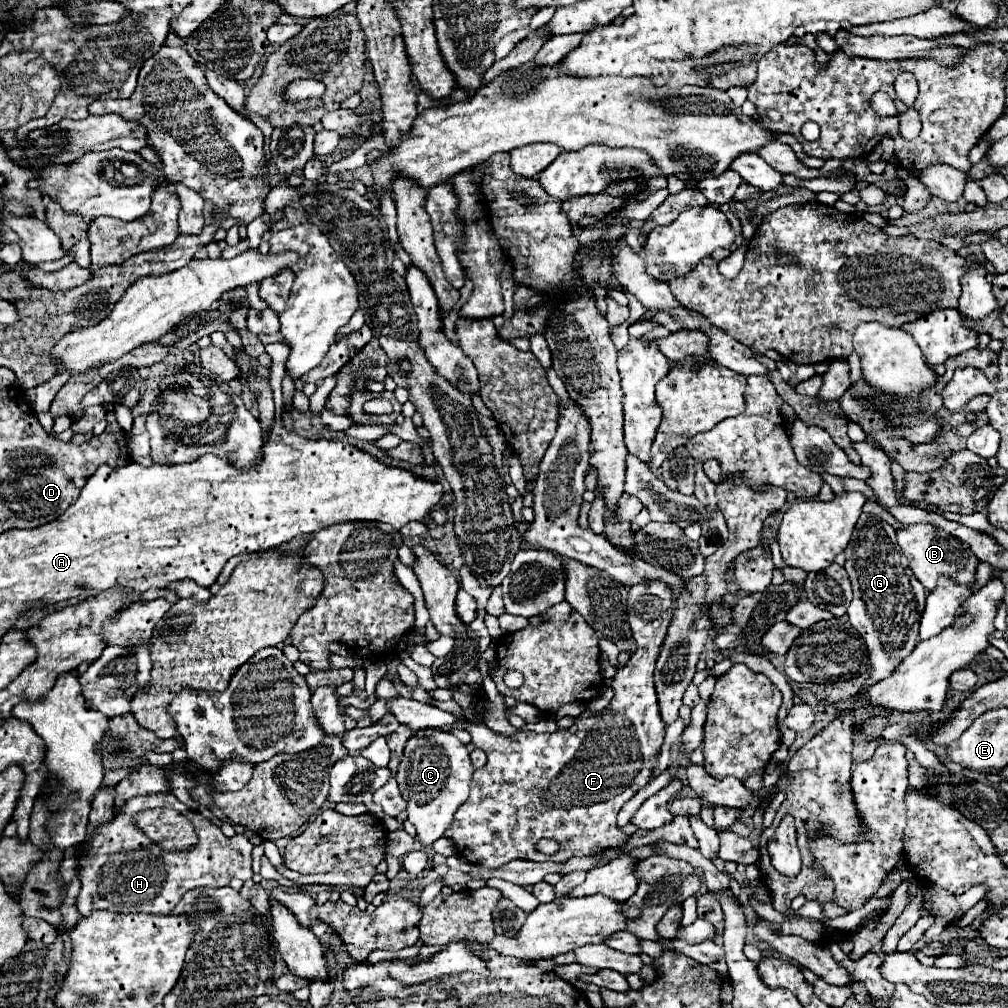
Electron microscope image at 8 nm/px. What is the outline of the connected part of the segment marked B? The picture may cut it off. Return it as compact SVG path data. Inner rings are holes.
M914 523L914 525L908 525L904 529L898 529L896 535L898 535L898 545L902 547L902 551L904 551L906 559L908 559L908 563L910 563L910 569L914 571L918 581L922 581L922 585L928 591L934 589L936 579L940 575L950 575L958 583L964 583L964 585L974 583L978 557L958 537L946 533L944 529L934 527L932 523Z

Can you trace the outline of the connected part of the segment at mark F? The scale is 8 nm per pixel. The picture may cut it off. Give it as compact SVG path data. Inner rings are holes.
M642 581L634 587L630 587L630 593L628 593L628 623L630 623L630 629L634 633L634 639L638 643L638 649L632 653L630 661L616 671L616 677L612 681L612 689L616 691L616 697L610 701L610 705L596 713L596 717L590 717L590 719L580 719L576 721L576 725L572 729L562 729L562 731L554 731L554 733L532 733L532 731L520 731L512 737L504 737L504 735L498 735L494 731L490 731L482 721L472 721L472 723L466 723L464 729L472 735L472 743L474 747L480 747L486 755L488 755L488 761L482 769L476 769L474 777L472 777L472 783L470 783L470 797L468 801L458 807L458 813L454 815L454 821L450 825L450 829L444 833L448 839L452 839L456 843L456 849L462 857L466 857L470 863L474 865L484 865L488 869L498 869L500 865L506 865L514 859L528 859L528 861L554 861L554 863L564 863L572 857L586 857L586 855L596 855L600 853L602 849L610 849L610 847L622 847L628 843L628 835L622 833L622 829L616 825L616 815L618 811L622 809L622 805L626 801L630 801L642 787L646 787L650 775L652 775L652 769L656 767L656 761L658 761L658 753L660 753L660 747L664 743L664 721L660 717L660 707L658 707L658 697L656 697L656 689L654 689L654 663L660 655L660 647L662 647L662 641L666 637L666 629L670 625L670 619L672 619L672 609L674 609L674 601L672 601L672 589L664 583L664 581ZM540 839L554 839L558 841L560 849L558 853L554 855L544 855L536 849L536 843Z

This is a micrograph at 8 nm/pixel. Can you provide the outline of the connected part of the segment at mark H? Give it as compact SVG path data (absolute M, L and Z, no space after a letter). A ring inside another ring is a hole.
M158 793L158 795L146 795L146 797L134 797L126 801L122 811L106 825L102 825L94 839L88 843L88 847L80 847L80 879L82 879L82 891L78 895L78 911L82 917L92 915L94 911L108 909L118 913L170 913L182 895L190 889L198 887L226 887L232 879L248 881L252 879L252 849L254 845L244 835L234 835L228 839L216 825L212 825L208 819L204 819L200 813L186 809L172 793ZM150 807L174 807L186 815L192 825L196 827L196 835L200 843L192 851L164 851L158 845L154 845L134 823L132 817L140 811L146 811Z

